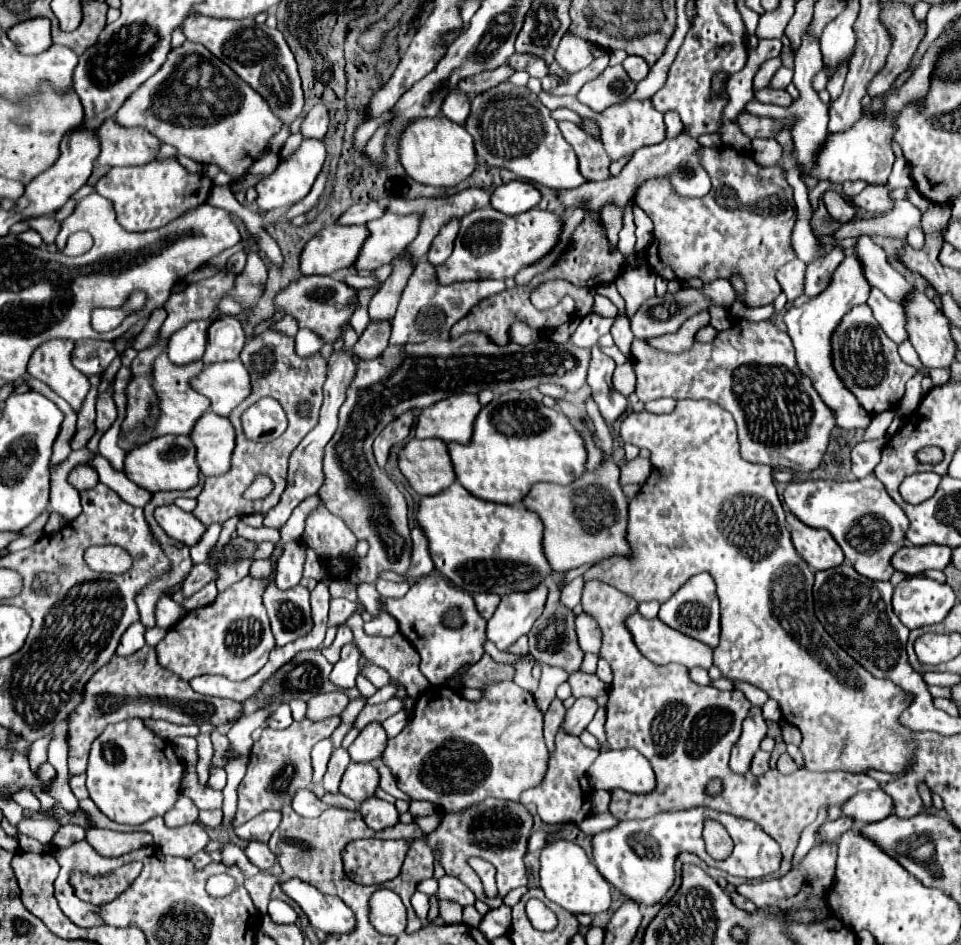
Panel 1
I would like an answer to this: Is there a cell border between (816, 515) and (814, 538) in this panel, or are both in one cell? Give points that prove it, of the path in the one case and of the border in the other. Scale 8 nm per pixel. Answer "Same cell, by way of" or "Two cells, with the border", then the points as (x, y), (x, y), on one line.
Two cells, with the border (787, 511), (791, 512), (805, 525), (809, 525), (809, 527), (827, 529), (841, 546), (845, 554), (845, 560)

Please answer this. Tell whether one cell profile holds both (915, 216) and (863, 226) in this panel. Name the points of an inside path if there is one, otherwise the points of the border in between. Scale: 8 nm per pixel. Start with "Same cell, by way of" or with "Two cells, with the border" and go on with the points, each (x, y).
Same cell, by way of (889, 224)

